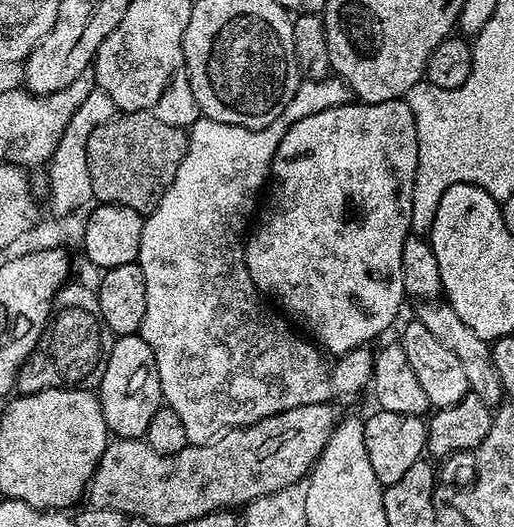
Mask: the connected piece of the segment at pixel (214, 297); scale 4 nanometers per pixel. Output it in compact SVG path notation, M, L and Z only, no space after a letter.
M338 77L303 79L299 84L297 93L293 93L293 101L289 101L289 105L285 105L281 117L269 121L269 125L265 125L264 127L254 129L250 127L234 127L233 125L225 125L221 121L213 121L212 119L200 117L189 129L187 152L177 169L177 177L173 177L169 189L161 197L161 201L156 205L154 211L144 218L143 232L141 233L141 249L139 250L137 260L141 273L145 273L145 317L143 318L141 334L143 340L149 345L149 349L153 349L153 357L155 358L157 373L159 374L161 389L163 390L164 404L171 407L173 413L177 413L177 417L181 417L181 421L185 424L185 437L188 444L198 445L209 443L212 439L222 435L223 432L231 430L232 427L248 427L250 423L256 423L265 417L276 415L282 411L288 411L294 407L309 405L310 403L329 403L338 400L338 395L351 395L354 391L361 390L362 387L364 390L371 382L371 370L375 364L372 352L370 350L367 352L368 348L362 346L356 348L355 351L347 352L346 355L340 355L332 362L335 364L332 365L330 371L327 368L326 361L328 362L328 360L325 358L324 352L310 338L300 334L278 310L272 309L265 302L264 296L255 288L253 281L249 277L245 254L244 235L248 230L247 218L250 217L251 210L255 207L255 198L258 197L259 190L262 187L264 190L265 184L268 182L271 173L271 162L277 153L277 145L281 145L281 137L285 137L285 133L294 123L301 121L301 117L309 117L313 113L321 113L325 109L340 107L341 104L348 102L351 98L352 93L350 89Z

